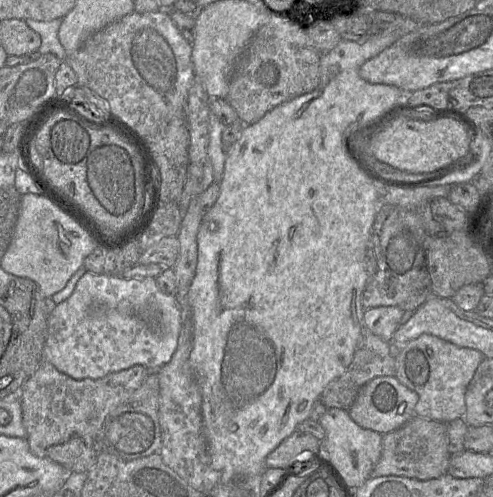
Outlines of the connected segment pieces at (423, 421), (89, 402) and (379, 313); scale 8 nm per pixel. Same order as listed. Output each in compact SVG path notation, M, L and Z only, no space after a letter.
M414 415L402 427L383 434L381 457L370 477L395 475L422 481L431 480L447 473L450 458L447 423Z
M43 360L35 373L23 384L18 395L22 408L22 423L26 430L26 440L32 453L45 457L46 450L52 445L61 444L72 437L79 437L89 444L95 443L105 418L110 412L125 402L144 382L150 370L142 365L108 374L98 379L74 379Z
M379 306L371 309L364 309L364 329L385 341L390 341L394 333L402 324L405 311L395 306Z

